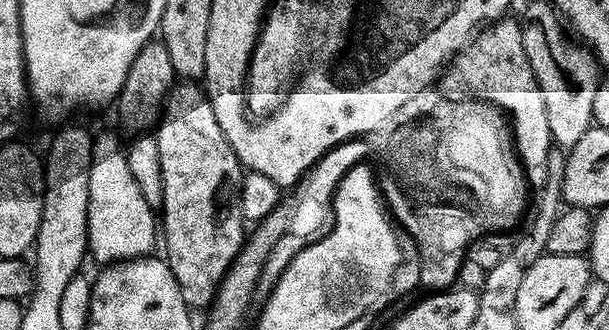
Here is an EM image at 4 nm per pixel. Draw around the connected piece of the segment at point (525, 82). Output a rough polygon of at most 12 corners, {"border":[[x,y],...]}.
{"border":[[520,22],[481,29],[451,66],[510,119],[525,175],[554,143]]}

